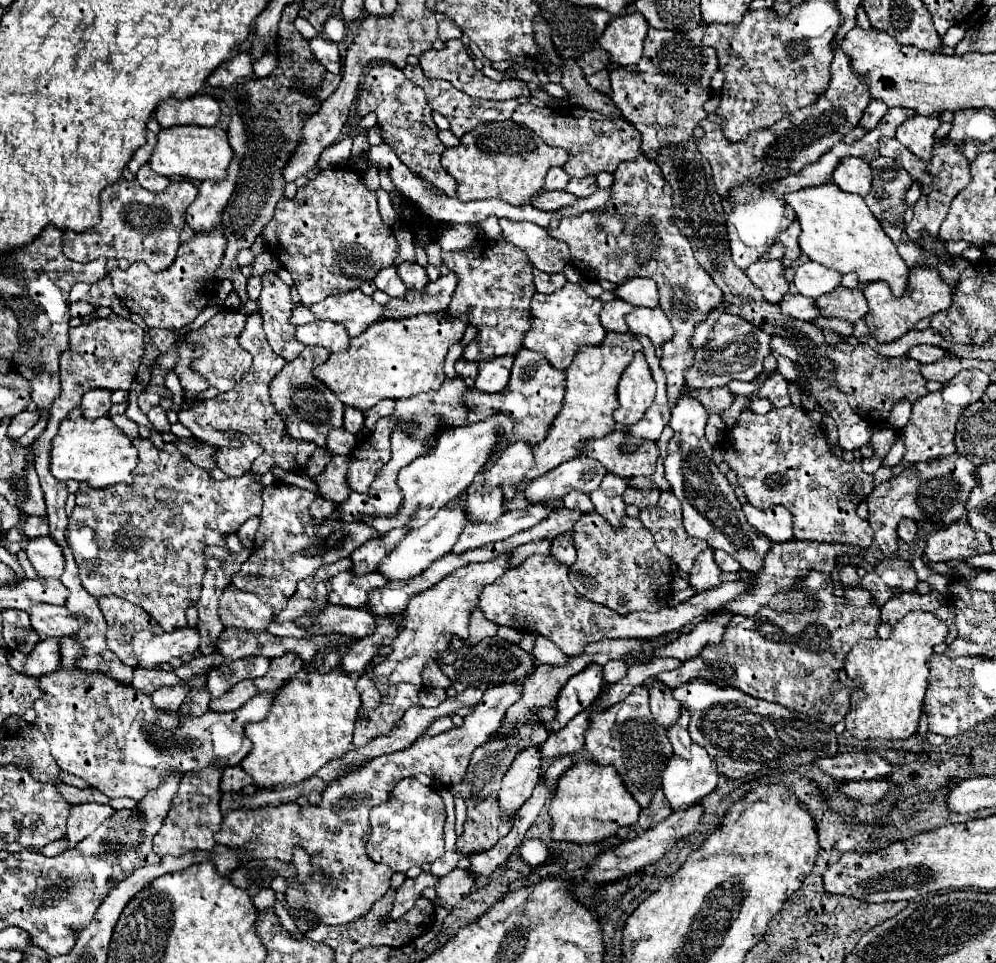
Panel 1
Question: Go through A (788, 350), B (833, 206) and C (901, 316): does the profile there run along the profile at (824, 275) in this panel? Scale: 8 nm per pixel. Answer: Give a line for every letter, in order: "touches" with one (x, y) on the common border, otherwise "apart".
A: apart
B: touches (826, 266)
C: apart

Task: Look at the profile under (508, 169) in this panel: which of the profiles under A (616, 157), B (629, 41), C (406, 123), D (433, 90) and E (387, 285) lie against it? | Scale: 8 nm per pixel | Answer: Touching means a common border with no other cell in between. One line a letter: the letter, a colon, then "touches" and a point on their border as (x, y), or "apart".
A: touches (544, 140)
B: apart
C: touches (447, 172)
D: touches (485, 122)
E: apart

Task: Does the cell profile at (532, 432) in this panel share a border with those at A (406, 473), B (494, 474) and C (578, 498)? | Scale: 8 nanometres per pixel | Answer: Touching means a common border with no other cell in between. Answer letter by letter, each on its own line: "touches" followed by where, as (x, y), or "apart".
A: touches (497, 411)
B: touches (525, 440)
C: apart

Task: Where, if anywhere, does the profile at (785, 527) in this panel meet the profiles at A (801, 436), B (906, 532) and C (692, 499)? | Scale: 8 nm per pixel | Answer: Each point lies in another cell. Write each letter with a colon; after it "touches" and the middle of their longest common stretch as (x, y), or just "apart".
A: touches (774, 505)
B: apart
C: touches (754, 527)

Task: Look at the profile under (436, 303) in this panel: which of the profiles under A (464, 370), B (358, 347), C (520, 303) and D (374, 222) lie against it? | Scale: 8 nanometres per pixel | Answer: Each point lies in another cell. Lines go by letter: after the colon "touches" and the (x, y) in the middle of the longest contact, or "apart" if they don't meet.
A: apart
B: touches (412, 315)
C: touches (455, 288)
D: apart

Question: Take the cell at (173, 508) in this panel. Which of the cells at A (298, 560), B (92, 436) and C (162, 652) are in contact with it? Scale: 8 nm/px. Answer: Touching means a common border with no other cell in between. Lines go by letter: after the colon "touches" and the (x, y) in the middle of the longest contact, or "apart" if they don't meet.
A: touches (262, 501)
B: touches (117, 483)
C: touches (176, 629)

